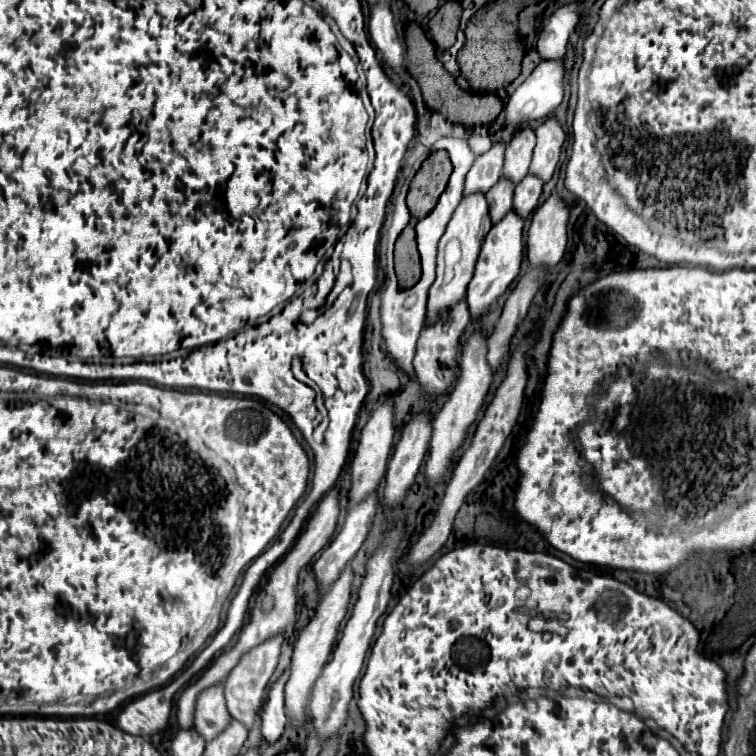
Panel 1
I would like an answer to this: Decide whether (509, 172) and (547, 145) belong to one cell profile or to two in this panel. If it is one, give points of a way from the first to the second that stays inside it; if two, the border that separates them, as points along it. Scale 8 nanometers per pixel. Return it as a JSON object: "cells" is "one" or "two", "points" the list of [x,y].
{"cells":"two","points":[[529,173],[529,167],[531,167],[531,161],[533,158],[533,151],[537,144],[537,138],[534,129]]}

